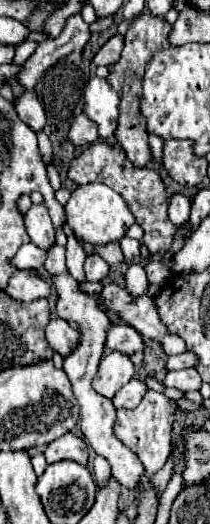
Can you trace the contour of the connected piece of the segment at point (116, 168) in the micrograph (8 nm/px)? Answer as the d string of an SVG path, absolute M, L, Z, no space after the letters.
M96 140L96 142L88 144L82 150L82 154L70 162L68 178L76 184L102 182L102 184L108 184L112 190L116 190L126 200L128 208L132 210L136 224L142 226L144 236L142 236L140 244L146 246L150 254L166 252L166 248L170 248L170 244L174 242L174 236L184 236L184 238L190 236L190 230L192 230L190 220L186 224L182 224L182 228L178 228L176 224L170 224L170 218L166 212L168 200L164 198L164 182L162 182L160 174L154 168L136 168L126 158L120 144L110 144L106 140Z

